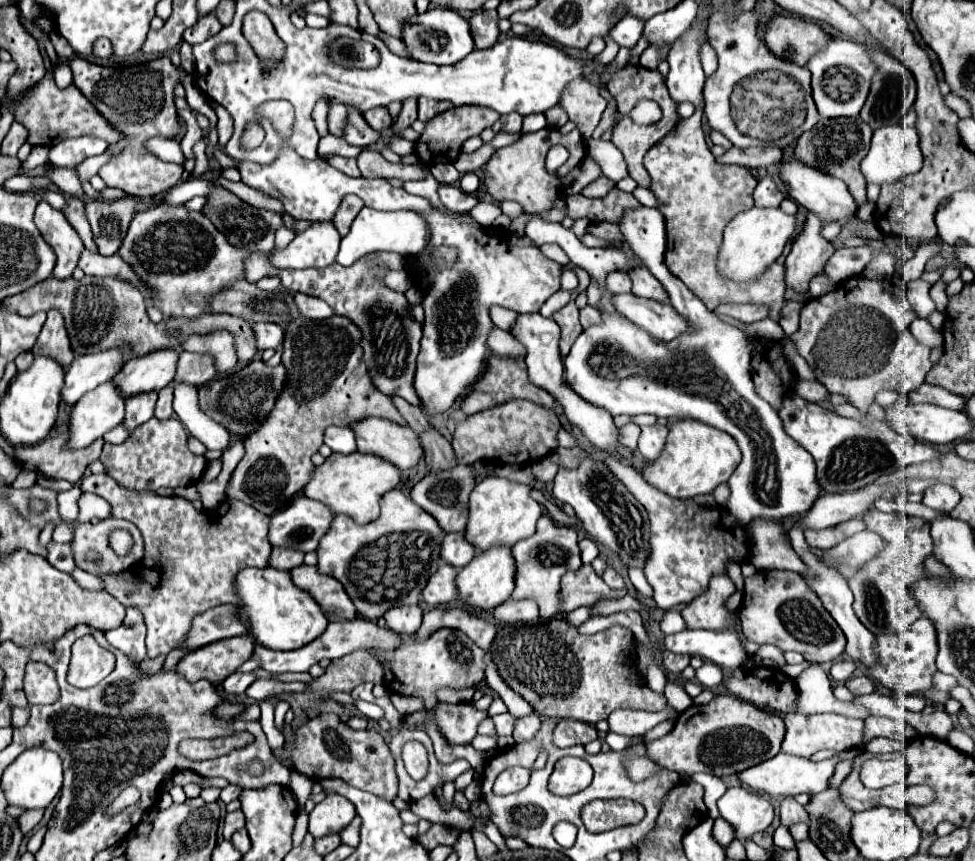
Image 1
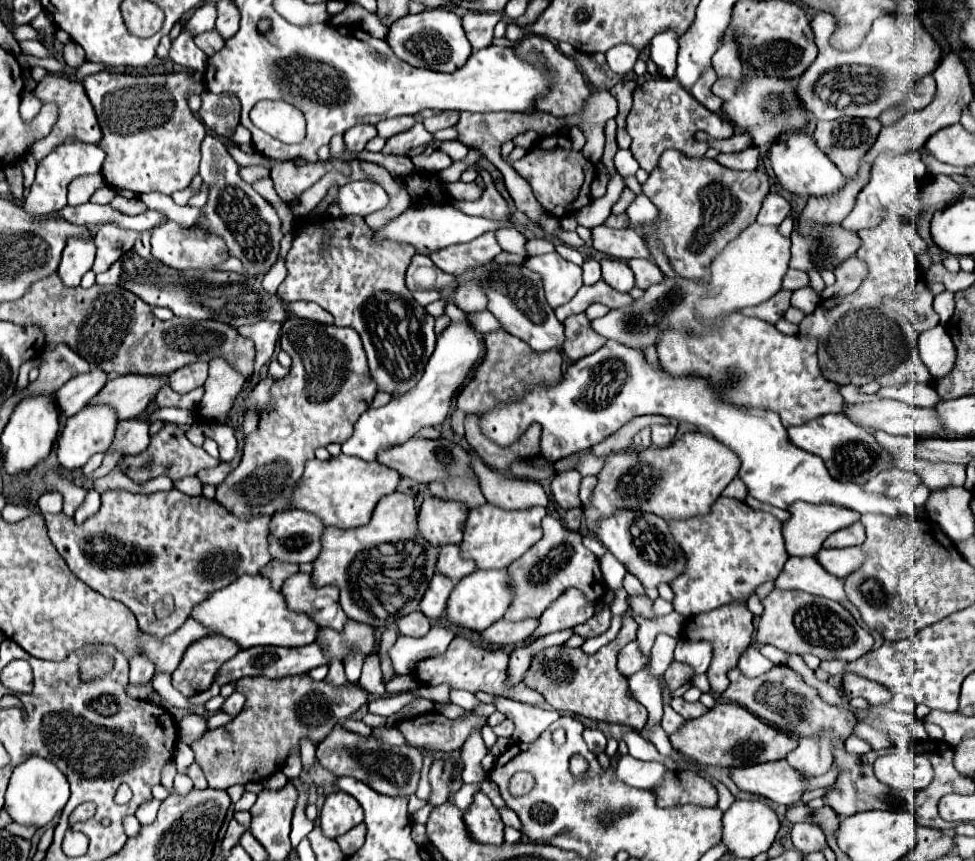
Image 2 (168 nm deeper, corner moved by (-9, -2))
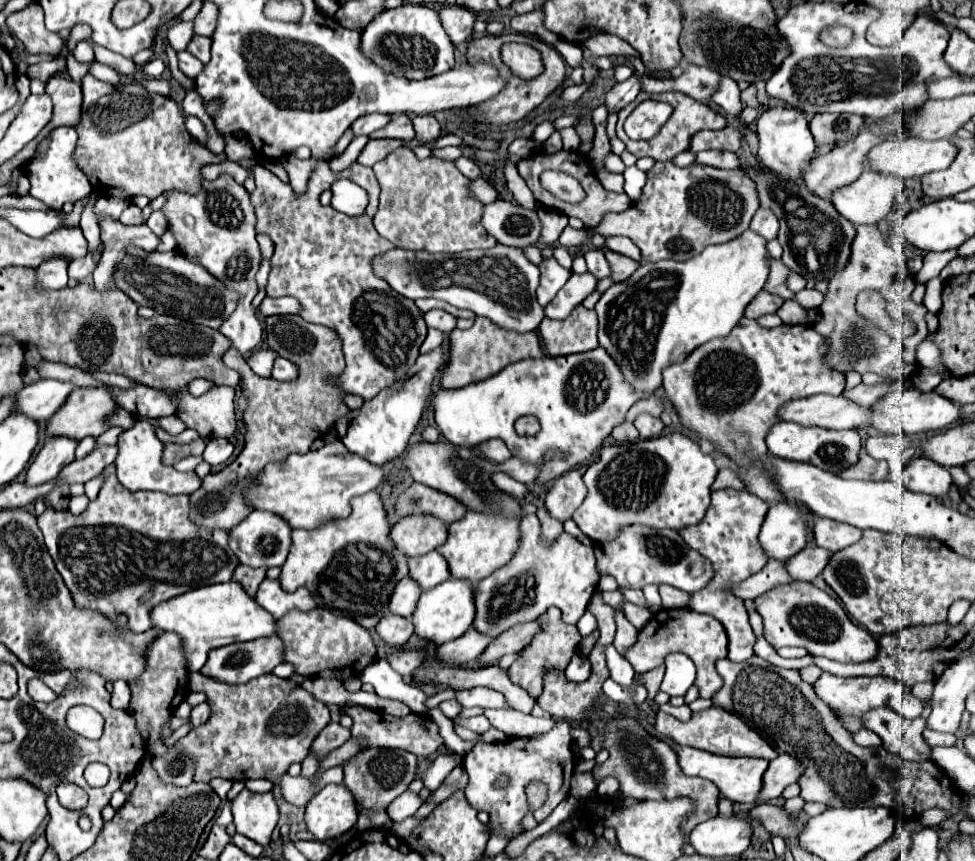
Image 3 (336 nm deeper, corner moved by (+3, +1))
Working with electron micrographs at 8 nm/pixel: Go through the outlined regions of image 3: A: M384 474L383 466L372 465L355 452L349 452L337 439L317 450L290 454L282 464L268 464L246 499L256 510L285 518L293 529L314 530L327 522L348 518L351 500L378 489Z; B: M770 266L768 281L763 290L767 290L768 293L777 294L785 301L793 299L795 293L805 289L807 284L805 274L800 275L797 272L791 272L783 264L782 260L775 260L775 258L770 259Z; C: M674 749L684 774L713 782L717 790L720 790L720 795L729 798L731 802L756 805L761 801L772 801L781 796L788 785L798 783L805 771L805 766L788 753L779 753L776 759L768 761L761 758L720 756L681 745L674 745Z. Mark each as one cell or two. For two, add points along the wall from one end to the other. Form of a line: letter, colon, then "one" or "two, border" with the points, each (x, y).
A: one
B: two, border (791, 272), (786, 276), (786, 285), (795, 292)
C: two, border (769, 761), (763, 773), (762, 789), (758, 798), (760, 801)

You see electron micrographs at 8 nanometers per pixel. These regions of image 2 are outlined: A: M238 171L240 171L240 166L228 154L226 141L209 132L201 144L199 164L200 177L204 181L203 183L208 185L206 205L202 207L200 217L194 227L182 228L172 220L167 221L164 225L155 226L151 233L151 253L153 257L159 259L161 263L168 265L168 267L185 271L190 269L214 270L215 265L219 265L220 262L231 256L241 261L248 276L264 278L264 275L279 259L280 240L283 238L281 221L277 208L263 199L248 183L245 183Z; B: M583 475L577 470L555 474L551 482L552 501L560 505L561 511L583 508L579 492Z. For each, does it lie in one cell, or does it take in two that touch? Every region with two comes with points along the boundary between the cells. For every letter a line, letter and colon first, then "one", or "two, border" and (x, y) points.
A: two, border (194, 226), (205, 233), (217, 235), (223, 241), (229, 255)
B: one

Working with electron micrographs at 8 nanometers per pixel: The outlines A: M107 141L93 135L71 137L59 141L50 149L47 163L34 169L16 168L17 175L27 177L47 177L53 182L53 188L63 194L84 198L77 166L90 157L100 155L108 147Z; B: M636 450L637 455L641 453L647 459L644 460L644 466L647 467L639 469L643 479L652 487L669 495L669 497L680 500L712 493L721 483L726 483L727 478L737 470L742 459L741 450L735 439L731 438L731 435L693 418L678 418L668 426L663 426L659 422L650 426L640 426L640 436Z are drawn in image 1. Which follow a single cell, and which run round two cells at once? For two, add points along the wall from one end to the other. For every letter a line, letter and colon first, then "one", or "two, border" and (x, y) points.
A: two, border (49, 162), (59, 166), (76, 166)
B: two, border (668, 426), (667, 436), (660, 455), (654, 460), (645, 463)

